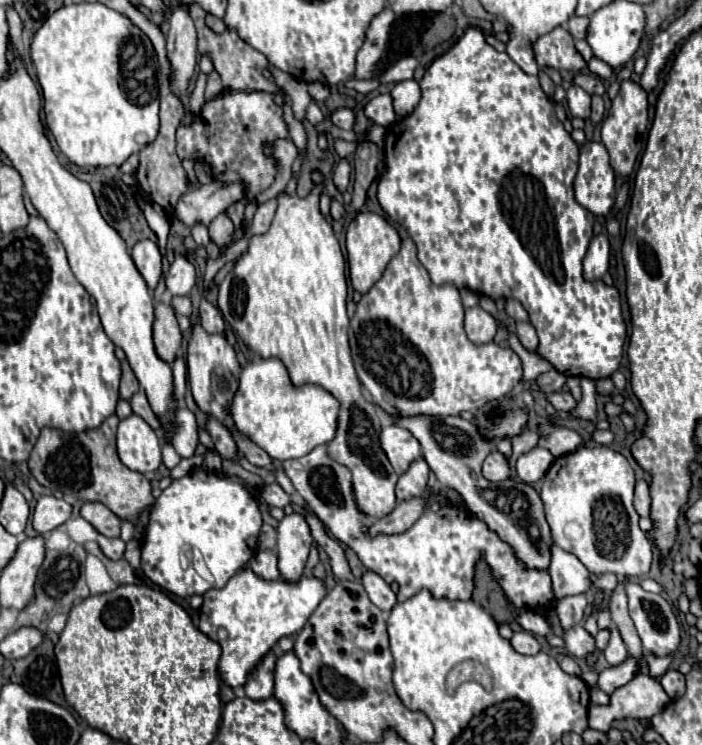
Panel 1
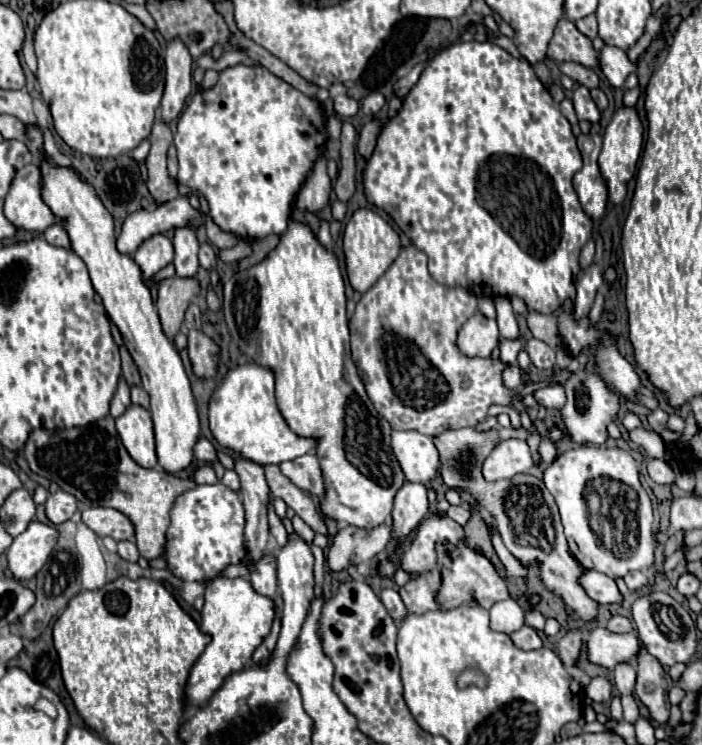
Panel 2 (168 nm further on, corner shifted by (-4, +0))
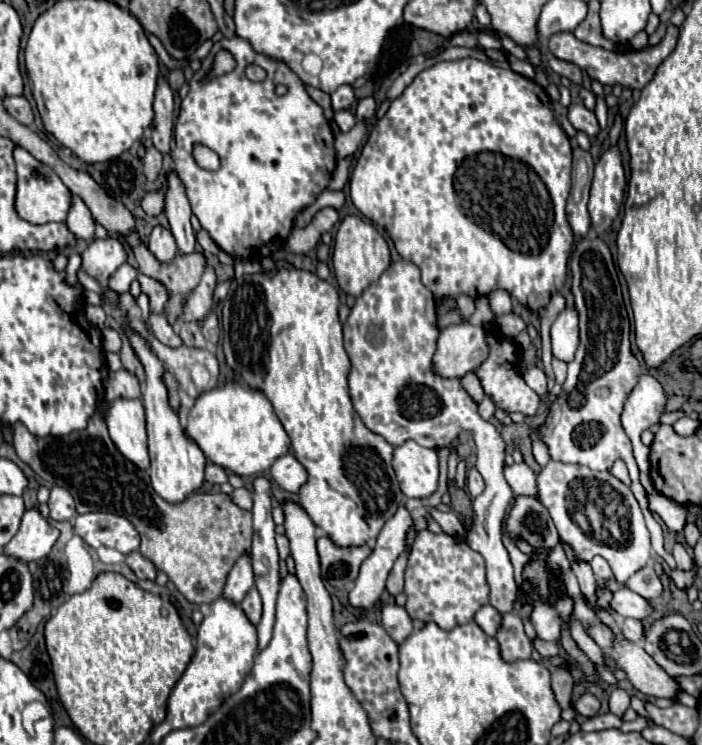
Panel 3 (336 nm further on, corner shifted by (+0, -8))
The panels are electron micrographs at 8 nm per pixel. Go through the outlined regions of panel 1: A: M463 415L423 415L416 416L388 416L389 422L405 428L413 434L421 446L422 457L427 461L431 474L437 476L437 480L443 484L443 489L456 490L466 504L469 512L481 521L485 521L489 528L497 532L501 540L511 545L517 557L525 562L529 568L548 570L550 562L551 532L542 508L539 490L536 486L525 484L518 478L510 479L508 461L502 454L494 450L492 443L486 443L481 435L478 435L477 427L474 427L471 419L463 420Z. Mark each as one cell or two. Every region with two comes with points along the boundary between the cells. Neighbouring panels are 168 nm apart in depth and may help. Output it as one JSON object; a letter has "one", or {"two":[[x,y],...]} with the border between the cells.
{"A":{"two":[[493,448],[483,458],[480,469],[481,474],[493,482],[509,479]]}}

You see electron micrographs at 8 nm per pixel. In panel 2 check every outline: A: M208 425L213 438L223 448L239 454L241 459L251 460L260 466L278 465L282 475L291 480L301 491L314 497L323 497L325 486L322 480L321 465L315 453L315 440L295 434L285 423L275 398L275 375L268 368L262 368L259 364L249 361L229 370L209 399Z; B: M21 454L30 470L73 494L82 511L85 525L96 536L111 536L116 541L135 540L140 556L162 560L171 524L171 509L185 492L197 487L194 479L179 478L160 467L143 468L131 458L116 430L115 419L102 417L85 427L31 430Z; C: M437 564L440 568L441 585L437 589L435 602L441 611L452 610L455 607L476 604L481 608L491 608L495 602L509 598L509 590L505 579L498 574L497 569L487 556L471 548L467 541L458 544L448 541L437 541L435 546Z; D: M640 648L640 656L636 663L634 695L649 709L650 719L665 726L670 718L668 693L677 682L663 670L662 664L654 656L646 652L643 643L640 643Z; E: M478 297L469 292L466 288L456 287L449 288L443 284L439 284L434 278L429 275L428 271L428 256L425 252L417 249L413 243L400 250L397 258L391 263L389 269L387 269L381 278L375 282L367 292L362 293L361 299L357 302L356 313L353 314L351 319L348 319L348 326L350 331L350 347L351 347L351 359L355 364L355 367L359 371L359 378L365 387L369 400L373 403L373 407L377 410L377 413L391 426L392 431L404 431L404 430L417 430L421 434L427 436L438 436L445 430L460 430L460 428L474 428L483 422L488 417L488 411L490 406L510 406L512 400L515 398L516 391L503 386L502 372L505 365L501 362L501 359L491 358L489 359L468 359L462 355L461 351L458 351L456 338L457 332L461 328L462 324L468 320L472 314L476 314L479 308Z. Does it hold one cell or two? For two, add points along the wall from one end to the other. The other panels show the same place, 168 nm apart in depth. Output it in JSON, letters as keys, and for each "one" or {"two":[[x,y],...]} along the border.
{"A":{"two":[[314,452],[303,453],[293,459],[281,461],[277,464]]},"B":{"two":[[83,508],[101,505],[118,509],[131,521],[134,527],[135,539]]},"C":"one","D":"one","E":"one"}

